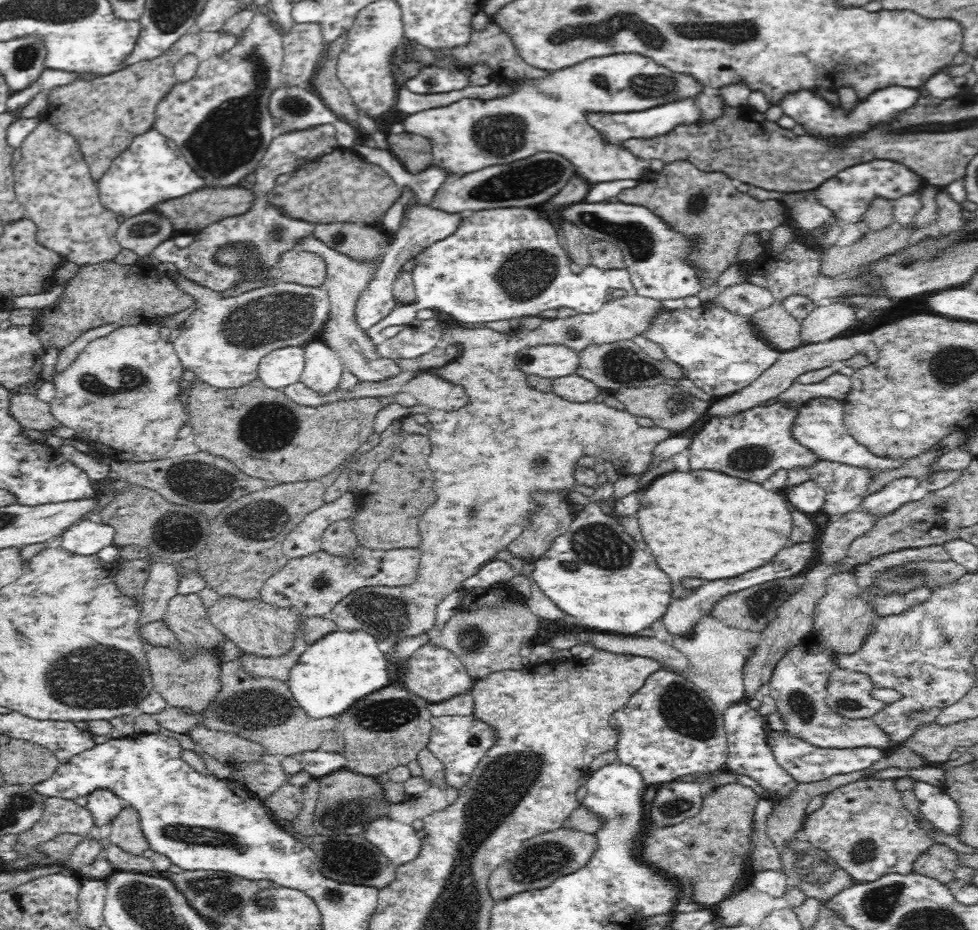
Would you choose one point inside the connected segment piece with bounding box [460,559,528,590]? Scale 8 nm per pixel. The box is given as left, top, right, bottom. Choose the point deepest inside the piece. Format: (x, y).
(496, 571)

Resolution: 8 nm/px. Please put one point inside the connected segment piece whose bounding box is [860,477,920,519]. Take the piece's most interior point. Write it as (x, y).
(895, 495)

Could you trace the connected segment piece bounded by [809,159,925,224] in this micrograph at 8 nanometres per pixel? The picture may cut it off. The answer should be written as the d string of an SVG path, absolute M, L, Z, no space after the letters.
M873 159L866 164L856 163L854 166L840 170L820 186L810 190L814 200L828 208L836 219L844 223L857 223L863 220L862 216L867 211L872 200L882 197L890 200L903 198L905 195L915 194L922 191L924 180L912 169L903 164L896 164L890 159Z

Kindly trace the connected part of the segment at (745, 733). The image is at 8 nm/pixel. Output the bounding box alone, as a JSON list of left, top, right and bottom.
[722,699,799,803]

